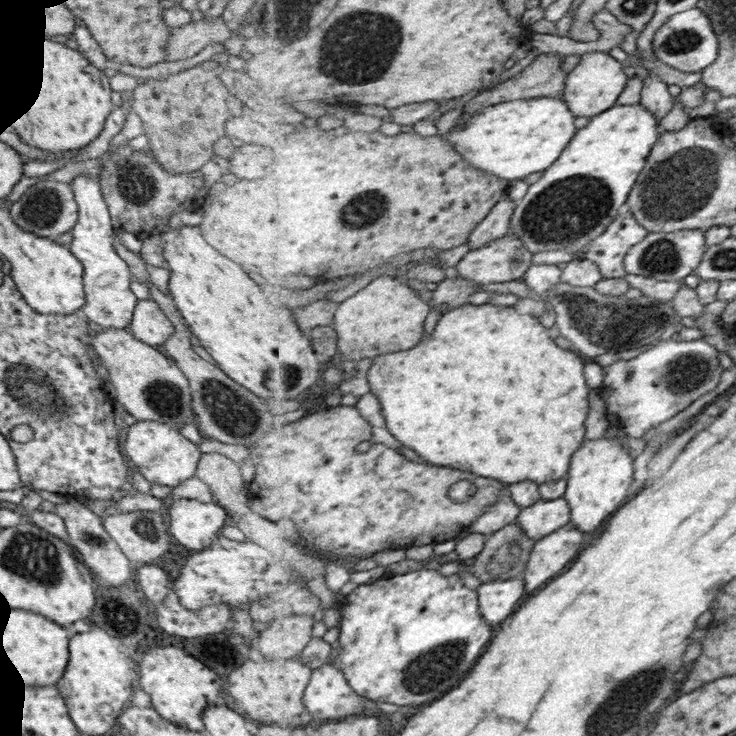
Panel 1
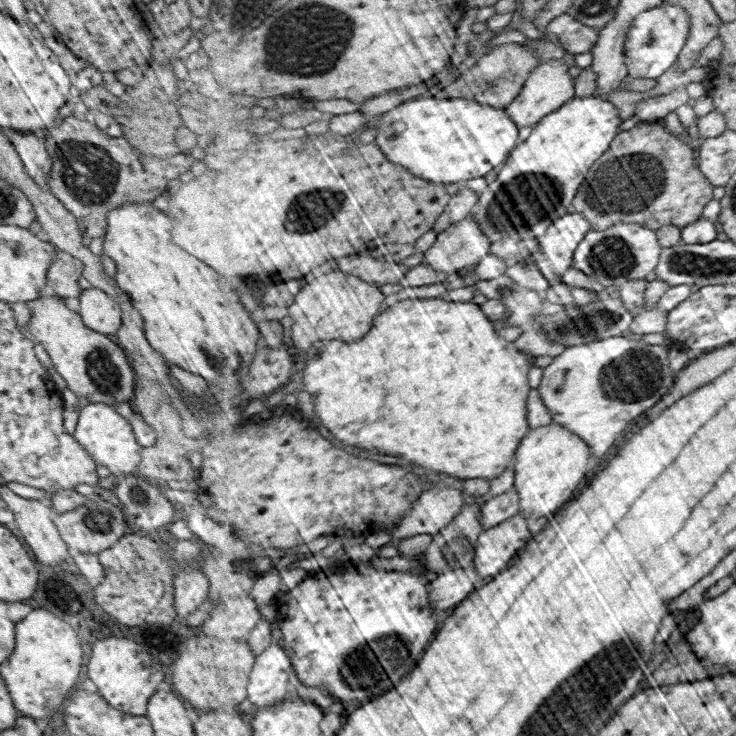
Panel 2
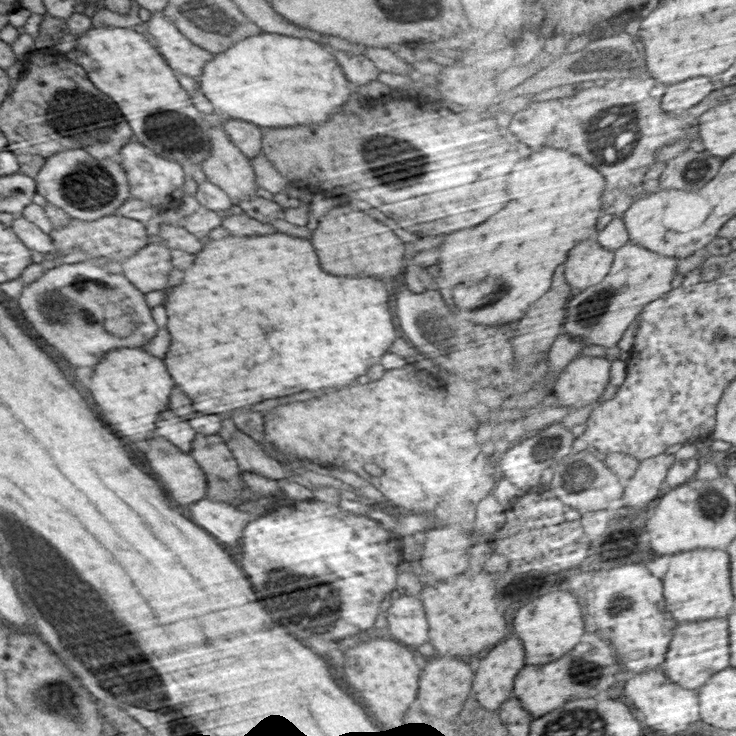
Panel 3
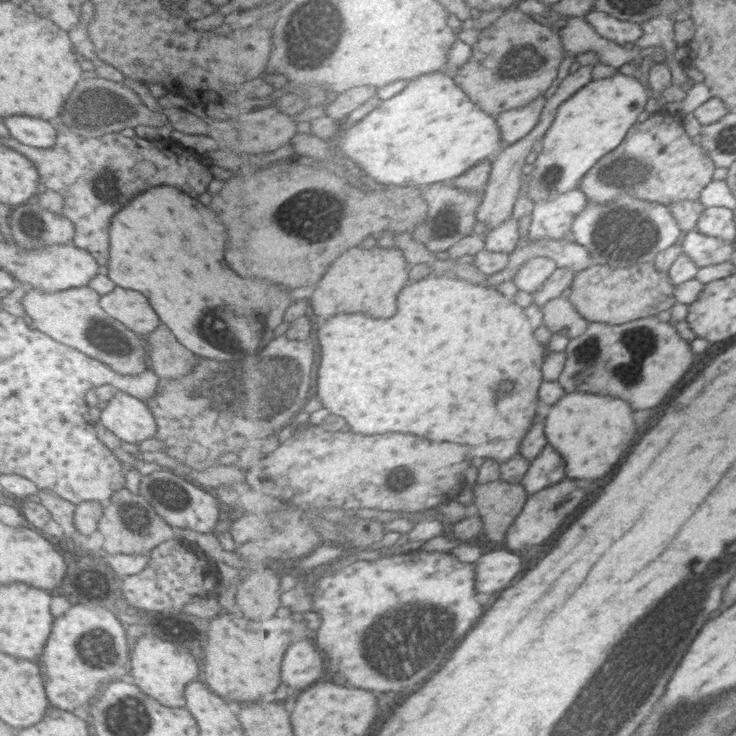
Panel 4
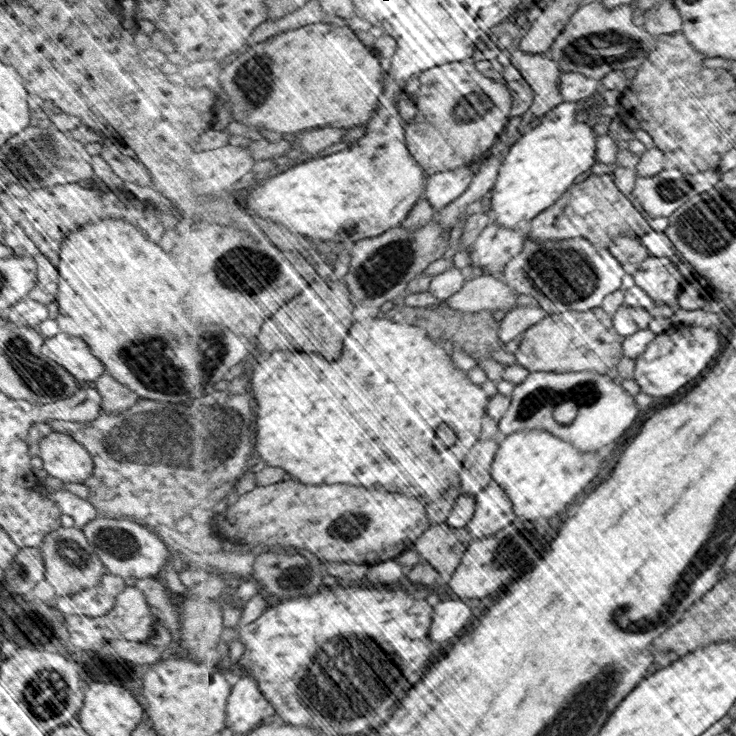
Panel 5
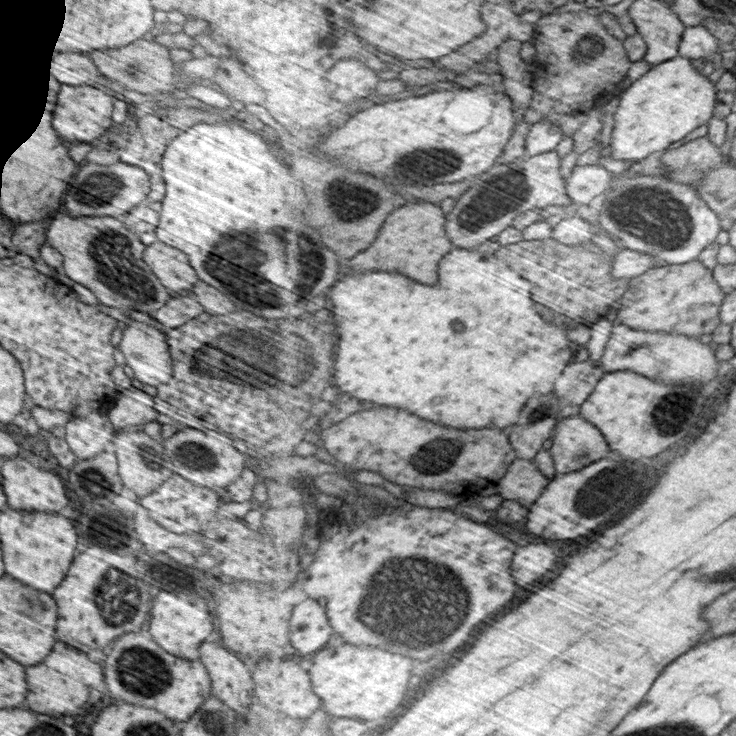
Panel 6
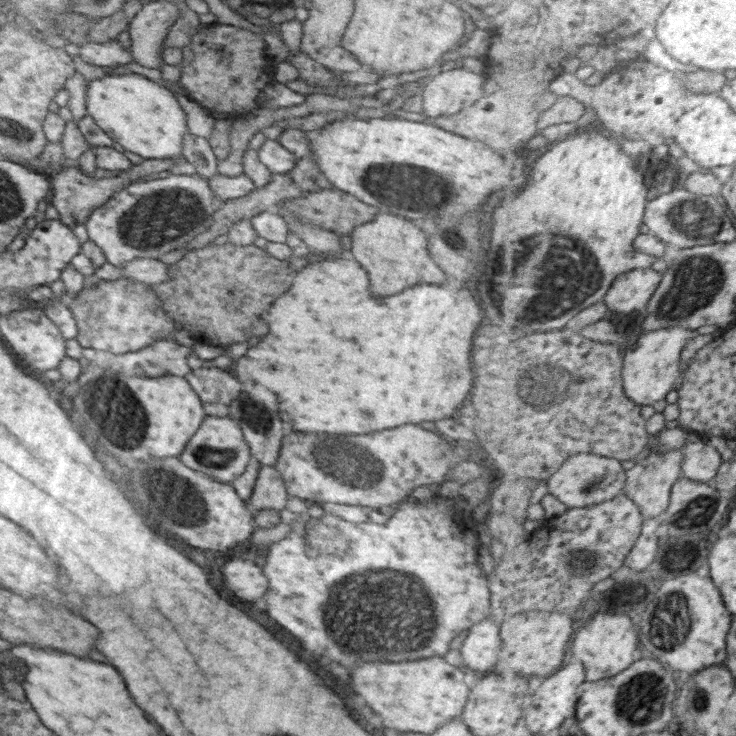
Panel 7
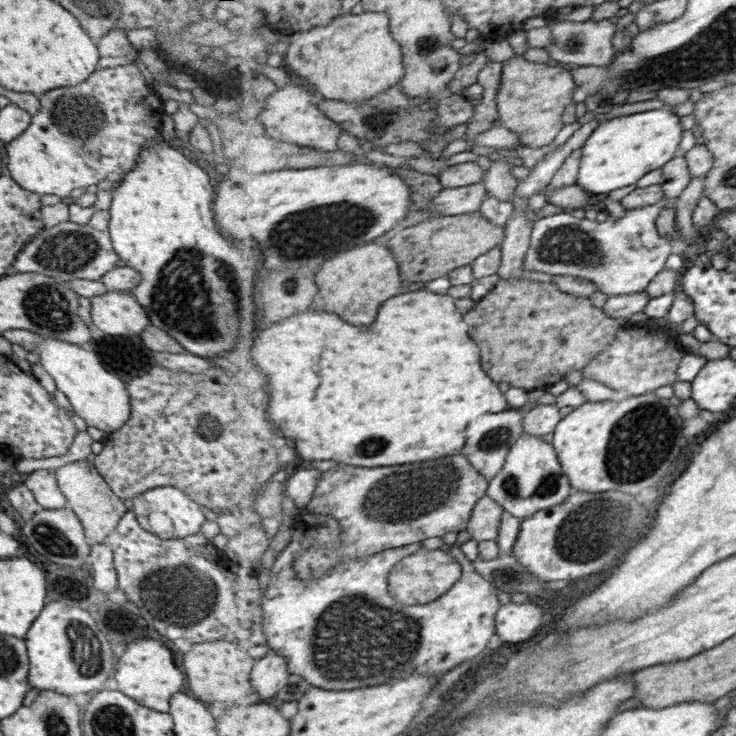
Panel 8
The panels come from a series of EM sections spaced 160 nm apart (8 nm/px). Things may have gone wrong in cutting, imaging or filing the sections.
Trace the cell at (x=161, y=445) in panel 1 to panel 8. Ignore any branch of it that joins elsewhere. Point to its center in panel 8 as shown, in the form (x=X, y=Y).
(x=101, y=400)

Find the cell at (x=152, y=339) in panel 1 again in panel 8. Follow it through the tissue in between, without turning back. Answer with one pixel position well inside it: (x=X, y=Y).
(x=115, y=313)

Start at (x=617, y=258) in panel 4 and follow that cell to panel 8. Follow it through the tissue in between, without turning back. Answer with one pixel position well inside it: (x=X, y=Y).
(x=625, y=257)

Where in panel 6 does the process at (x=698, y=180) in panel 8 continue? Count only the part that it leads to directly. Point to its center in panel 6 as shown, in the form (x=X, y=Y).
(x=724, y=189)

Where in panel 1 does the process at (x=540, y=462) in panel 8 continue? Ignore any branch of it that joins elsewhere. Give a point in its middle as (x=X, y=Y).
(x=546, y=518)

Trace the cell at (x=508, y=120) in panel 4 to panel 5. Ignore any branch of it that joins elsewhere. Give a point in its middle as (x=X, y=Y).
(x=443, y=189)

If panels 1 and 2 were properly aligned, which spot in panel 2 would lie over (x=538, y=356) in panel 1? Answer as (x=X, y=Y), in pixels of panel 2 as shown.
(x=487, y=356)

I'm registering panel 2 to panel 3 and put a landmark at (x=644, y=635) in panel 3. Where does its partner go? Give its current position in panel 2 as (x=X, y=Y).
(x=30, y=672)

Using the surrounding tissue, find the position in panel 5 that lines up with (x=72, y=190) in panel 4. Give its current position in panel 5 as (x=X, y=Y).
(x=17, y=240)

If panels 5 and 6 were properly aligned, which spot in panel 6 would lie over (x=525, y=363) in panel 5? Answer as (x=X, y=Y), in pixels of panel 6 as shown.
(x=620, y=313)

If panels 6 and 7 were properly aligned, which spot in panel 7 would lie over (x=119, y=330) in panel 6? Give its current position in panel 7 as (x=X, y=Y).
(x=677, y=361)

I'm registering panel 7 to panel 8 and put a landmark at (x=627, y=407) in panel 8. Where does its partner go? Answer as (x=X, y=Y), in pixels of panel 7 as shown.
(x=126, y=369)

